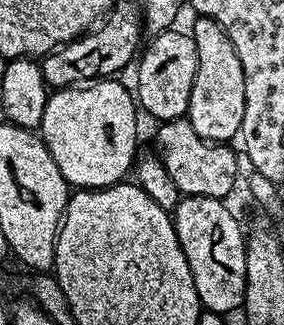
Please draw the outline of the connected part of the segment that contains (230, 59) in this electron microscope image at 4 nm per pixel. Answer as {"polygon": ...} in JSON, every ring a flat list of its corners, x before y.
{"polygon":[[202,17,194,20,196,23,189,27,189,34,195,48,197,49,197,73,193,77,193,89,189,97,186,119,197,129,197,133,203,139,208,139,211,143,232,142,231,138,238,136,243,129,243,118,245,117,245,73,241,69,241,61,237,57,237,49,233,49,233,41,217,25,217,21,204,19]]}

